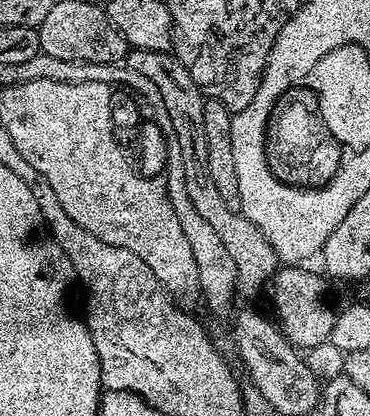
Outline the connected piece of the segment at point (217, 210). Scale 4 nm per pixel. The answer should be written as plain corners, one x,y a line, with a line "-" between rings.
132,48
126,57
126,67
138,74
150,78
154,86
162,94
162,102
166,102
166,114
170,114
170,122
174,122
174,134
178,134
178,147
182,150
182,174
186,174
186,198
194,210
198,210
201,218
210,222
210,227
216,231
218,238
226,245
230,258
234,258
236,271
236,286
239,295
256,296
260,291
265,291
266,285
278,271
278,261
274,246
266,242
262,230
254,226
233,205
222,202
222,194
218,194
214,182
210,178
210,170
206,162
206,130
202,126
202,106
205,95
200,87
190,78
190,74
178,62
171,52
155,52

